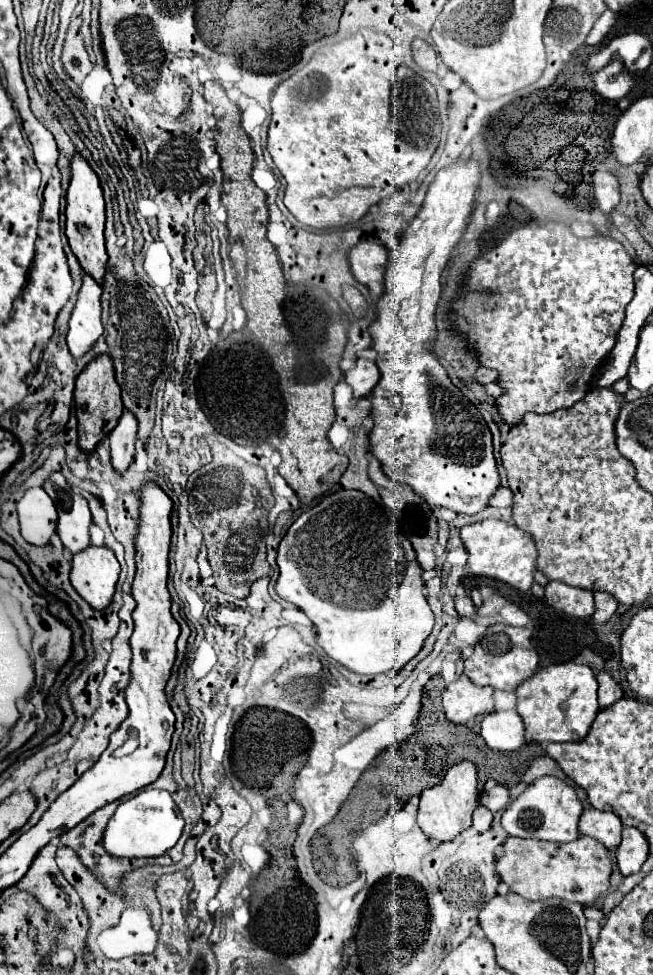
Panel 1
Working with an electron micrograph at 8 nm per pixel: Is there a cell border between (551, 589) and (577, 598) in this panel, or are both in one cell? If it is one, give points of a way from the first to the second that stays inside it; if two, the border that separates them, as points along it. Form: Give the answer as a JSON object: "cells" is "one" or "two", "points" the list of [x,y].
{"cells":"one","points":[[565,592]]}

